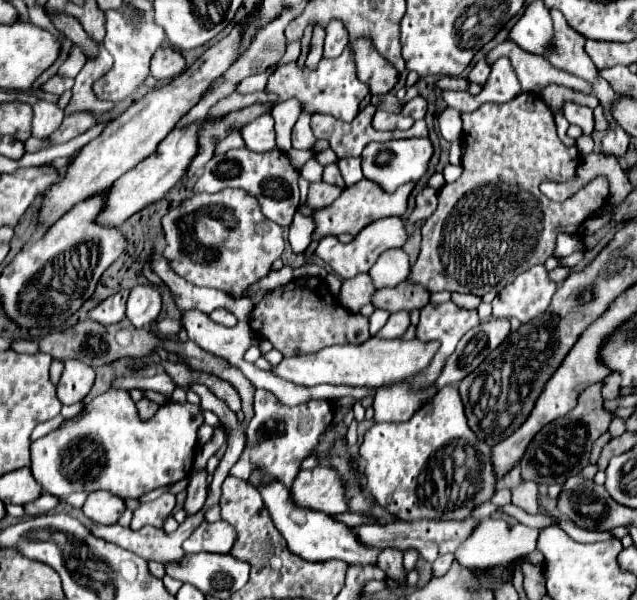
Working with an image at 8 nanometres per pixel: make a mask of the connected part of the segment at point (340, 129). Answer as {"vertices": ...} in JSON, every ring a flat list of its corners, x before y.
{"vertices":[[372,104,362,108,358,116,344,124,336,118,326,114,312,114,312,132,316,138,326,138,330,148,338,154,338,158,360,156,364,146,372,140,396,140,396,138,428,138,428,128,424,120,416,120,408,130,392,130,392,132,378,132,372,128]]}

